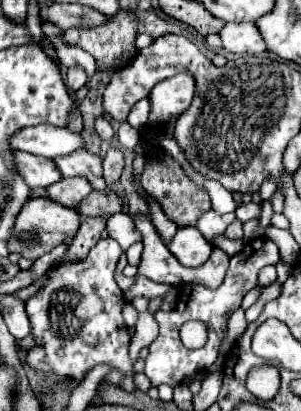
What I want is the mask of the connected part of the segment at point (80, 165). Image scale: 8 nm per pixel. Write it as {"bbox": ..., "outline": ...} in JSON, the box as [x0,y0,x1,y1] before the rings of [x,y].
{"bbox":[56,151,106,191],"outline":[[[74,151],[68,157],[56,159],[56,165],[64,177],[84,177],[96,191],[104,191],[106,181],[102,177],[102,159],[98,155],[92,155],[90,151]]]}

